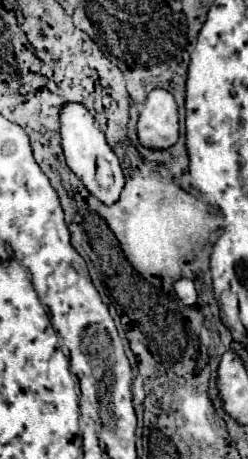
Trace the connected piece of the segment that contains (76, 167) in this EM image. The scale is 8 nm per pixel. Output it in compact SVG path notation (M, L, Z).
M66 102L60 108L60 136L62 148L68 162L68 168L82 180L92 196L102 200L104 204L114 204L124 188L124 174L120 168L118 156L112 152L104 132L98 128L94 120L94 112L88 110L80 102Z

